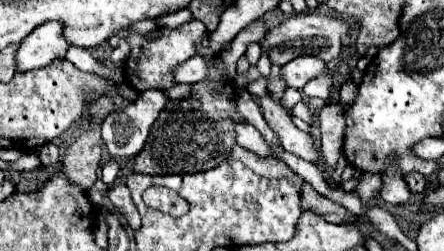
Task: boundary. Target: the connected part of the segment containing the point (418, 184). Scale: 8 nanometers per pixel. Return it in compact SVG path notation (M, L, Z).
M412 173L412 175L408 175L408 179L404 179L404 181L408 183L408 187L410 187L412 193L424 193L424 189L426 189L426 179L424 179L424 175L420 175L420 173Z

